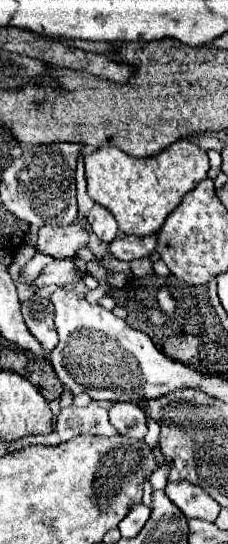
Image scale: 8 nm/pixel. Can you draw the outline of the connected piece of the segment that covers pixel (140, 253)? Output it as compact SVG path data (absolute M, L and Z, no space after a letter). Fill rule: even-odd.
M121 235L115 241L111 241L109 251L123 261L135 261L141 257L149 257L157 249L157 235Z

